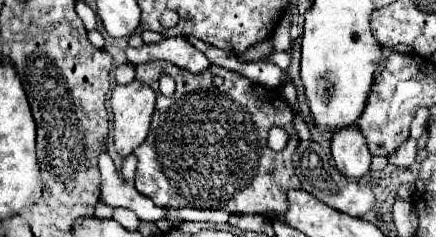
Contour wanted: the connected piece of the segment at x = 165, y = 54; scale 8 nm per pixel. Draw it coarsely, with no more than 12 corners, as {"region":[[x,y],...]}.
{"region":[[183,37],[127,47],[133,65],[161,59],[191,71],[211,67]]}

